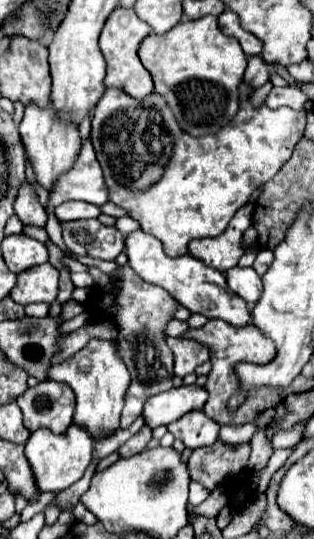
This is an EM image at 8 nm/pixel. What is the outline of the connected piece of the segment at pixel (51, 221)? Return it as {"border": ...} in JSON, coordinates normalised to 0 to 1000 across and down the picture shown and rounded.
{"border":[[[268,262],[261,284],[255,284],[236,314],[223,321],[210,321],[210,328],[197,328],[197,336],[185,336],[185,351],[172,351],[172,358],[159,358],[159,373],[146,384],[153,410],[143,427],[166,449],[197,466],[217,466],[217,462],[197,443],[191,412],[175,403],[178,380],[191,380],[204,373],[261,369],[274,377],[325,384],[344,373],[344,351],[325,332],[325,314],[318,314],[312,299],[287,288],[299,288],[299,276],[293,276],[287,262]]]}

